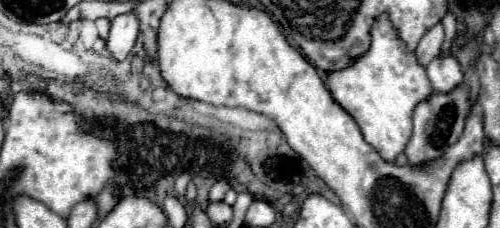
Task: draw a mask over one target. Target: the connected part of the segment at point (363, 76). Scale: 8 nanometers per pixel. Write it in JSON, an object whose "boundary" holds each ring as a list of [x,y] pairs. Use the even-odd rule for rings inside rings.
{"boundary":[[[379,16],[371,30],[371,48],[355,64],[341,72],[329,72],[327,88],[337,104],[341,104],[359,124],[365,140],[381,154],[383,160],[393,162],[413,134],[411,116],[415,106],[431,96],[431,82],[425,68],[417,64],[415,54],[405,50],[393,24],[387,16]]]}

